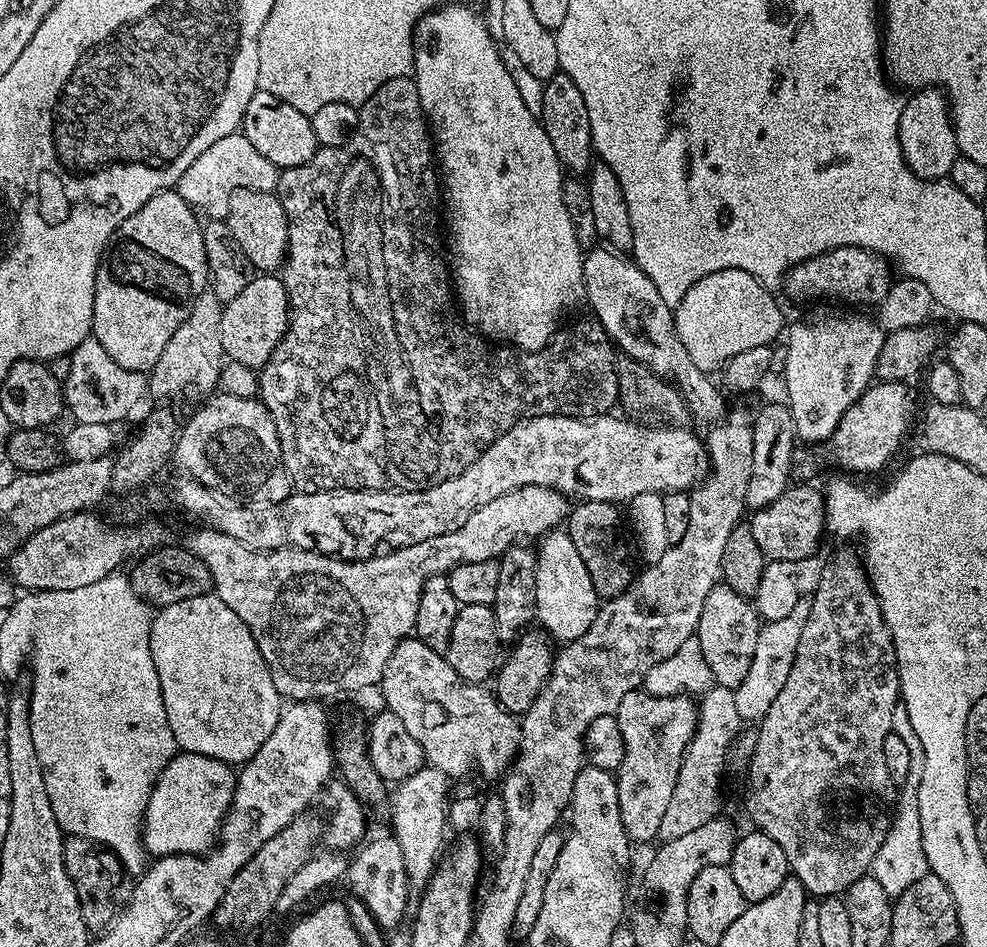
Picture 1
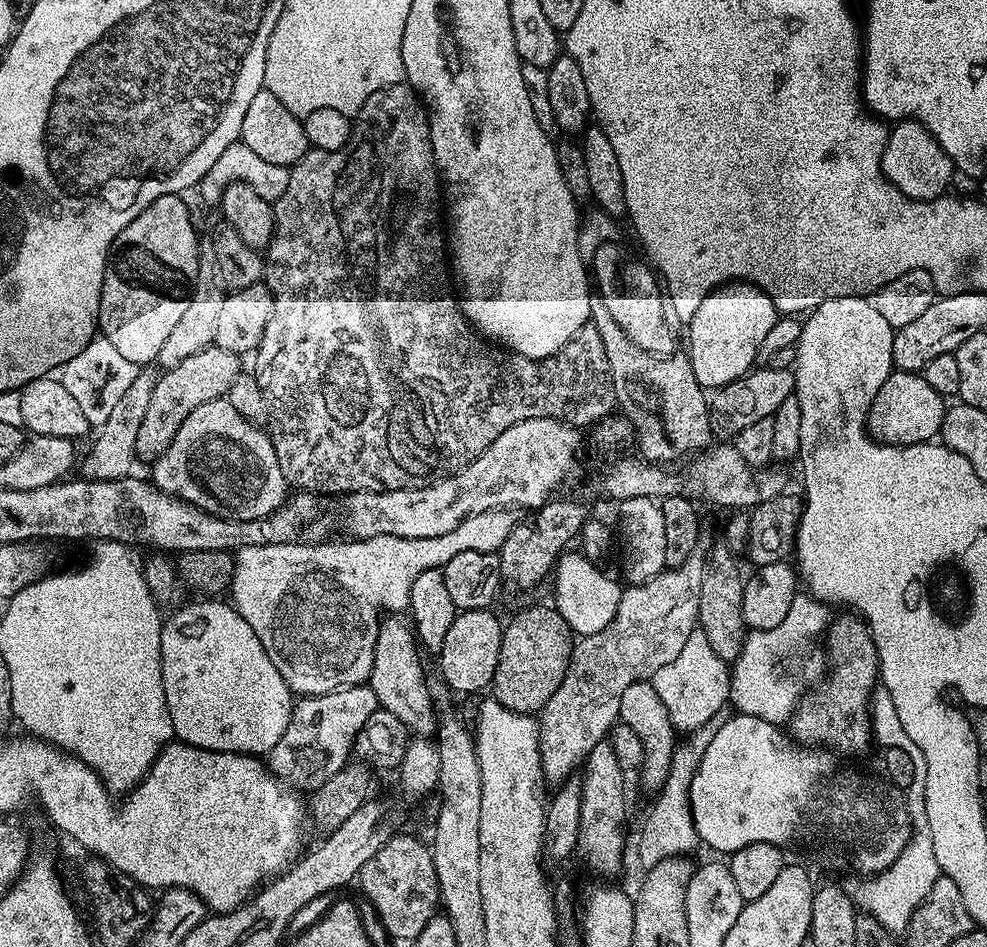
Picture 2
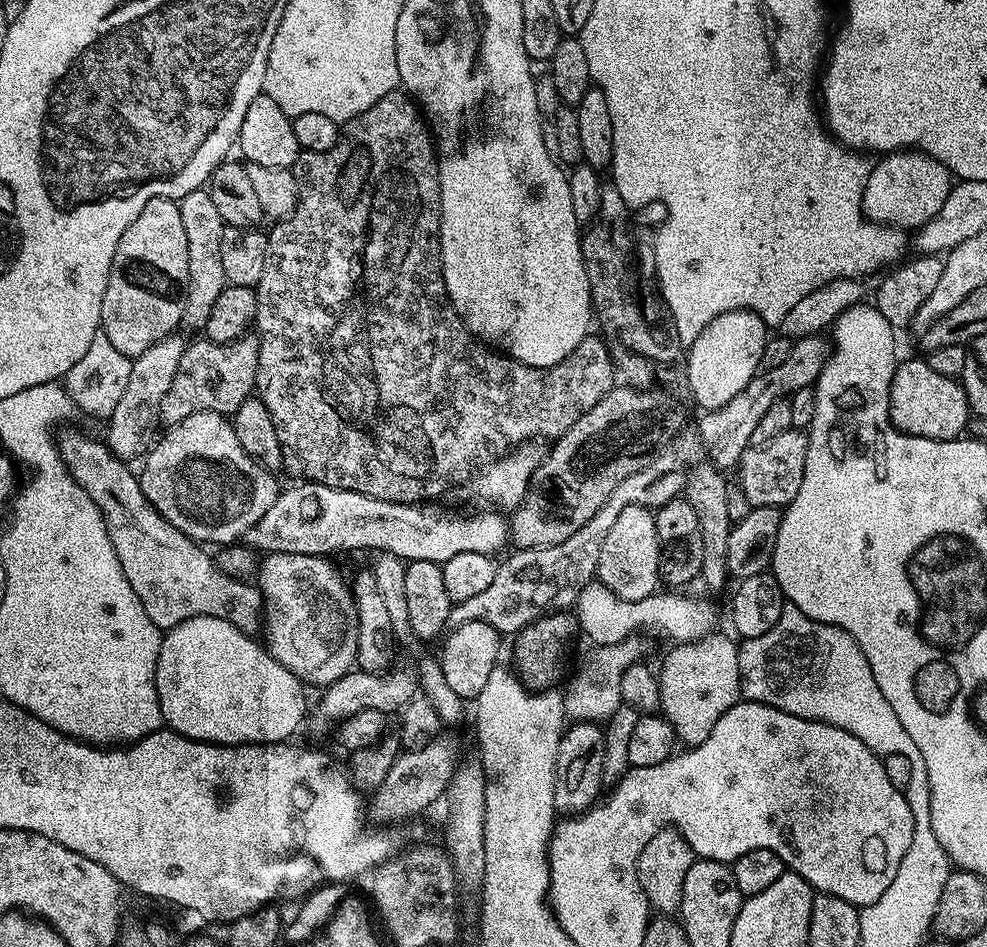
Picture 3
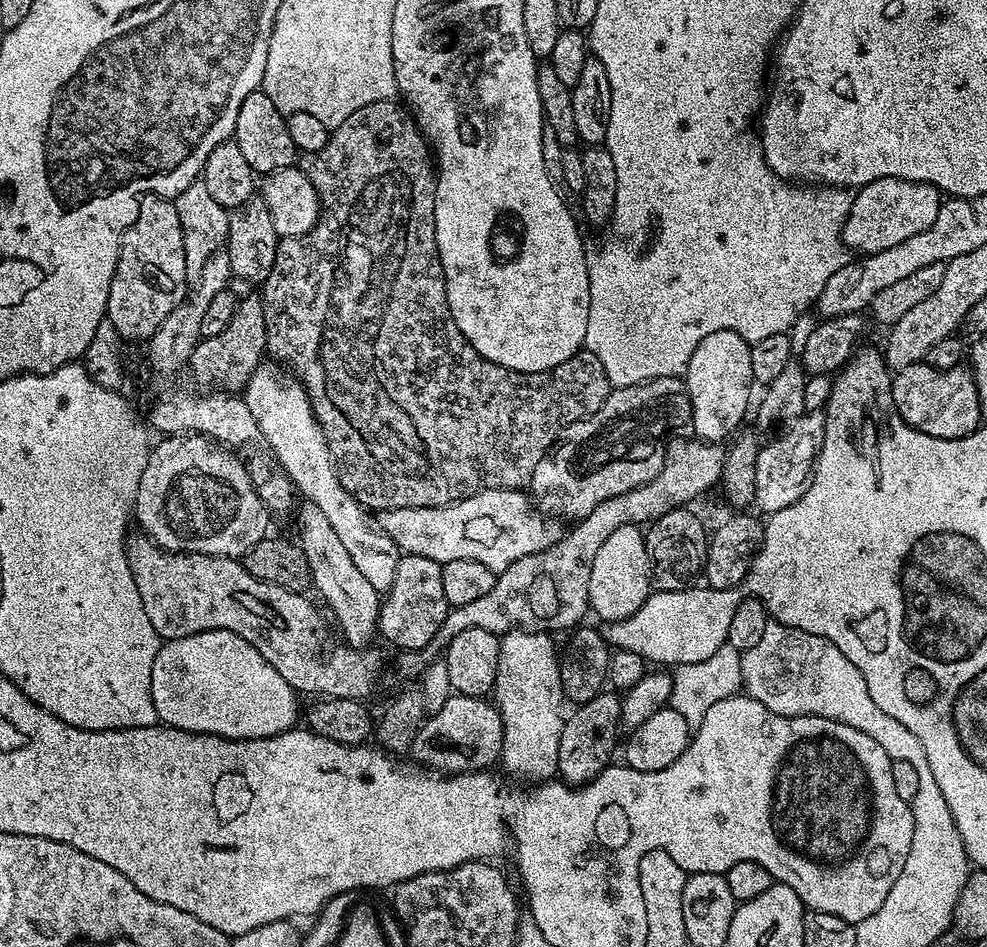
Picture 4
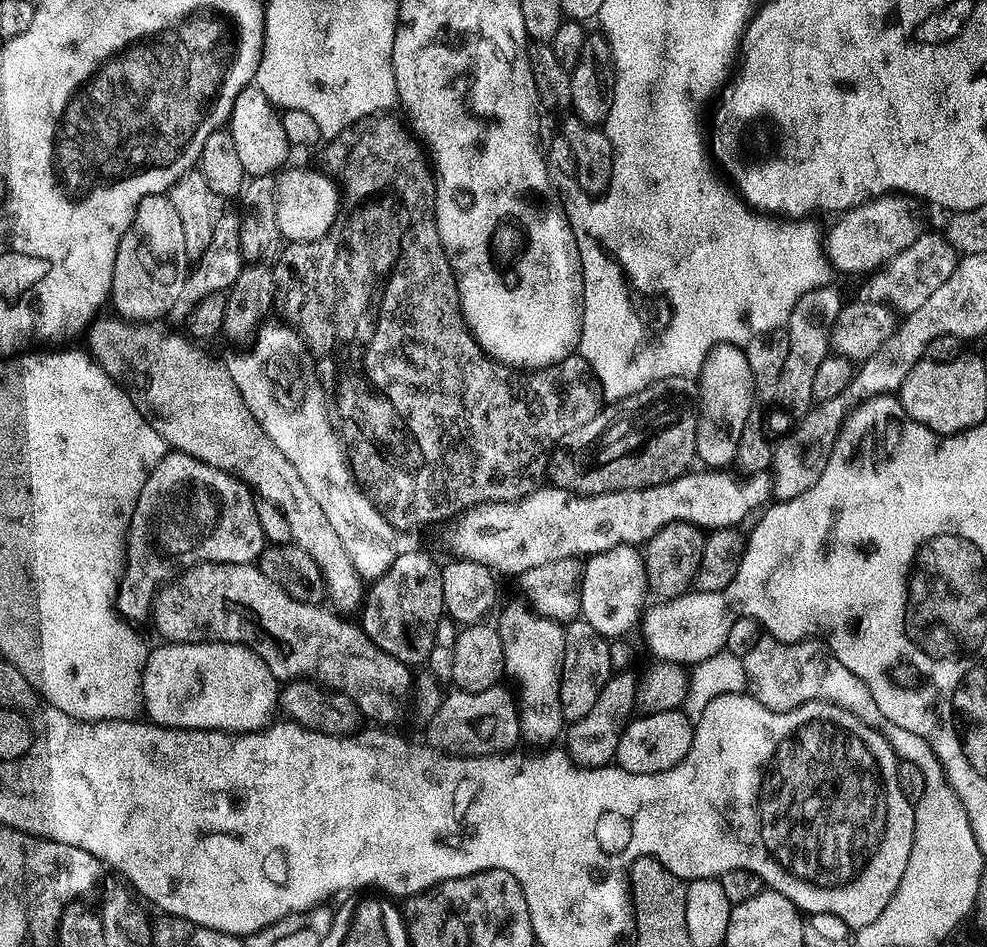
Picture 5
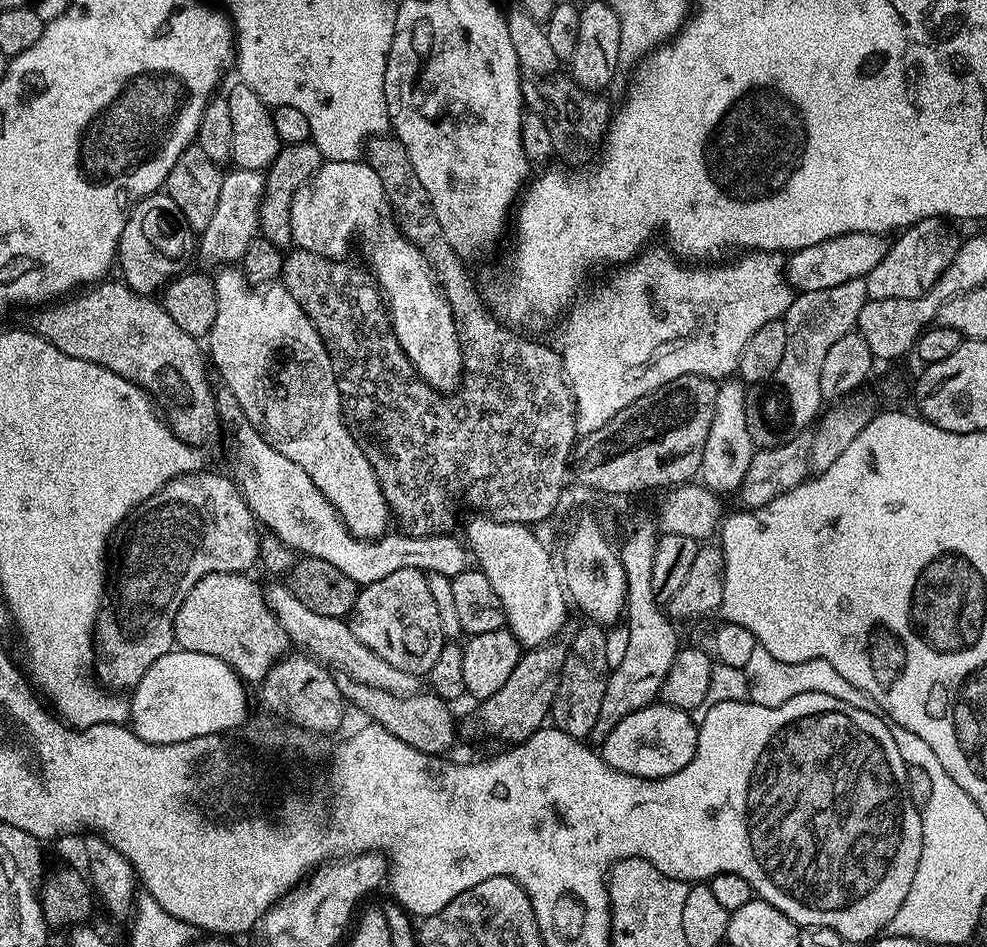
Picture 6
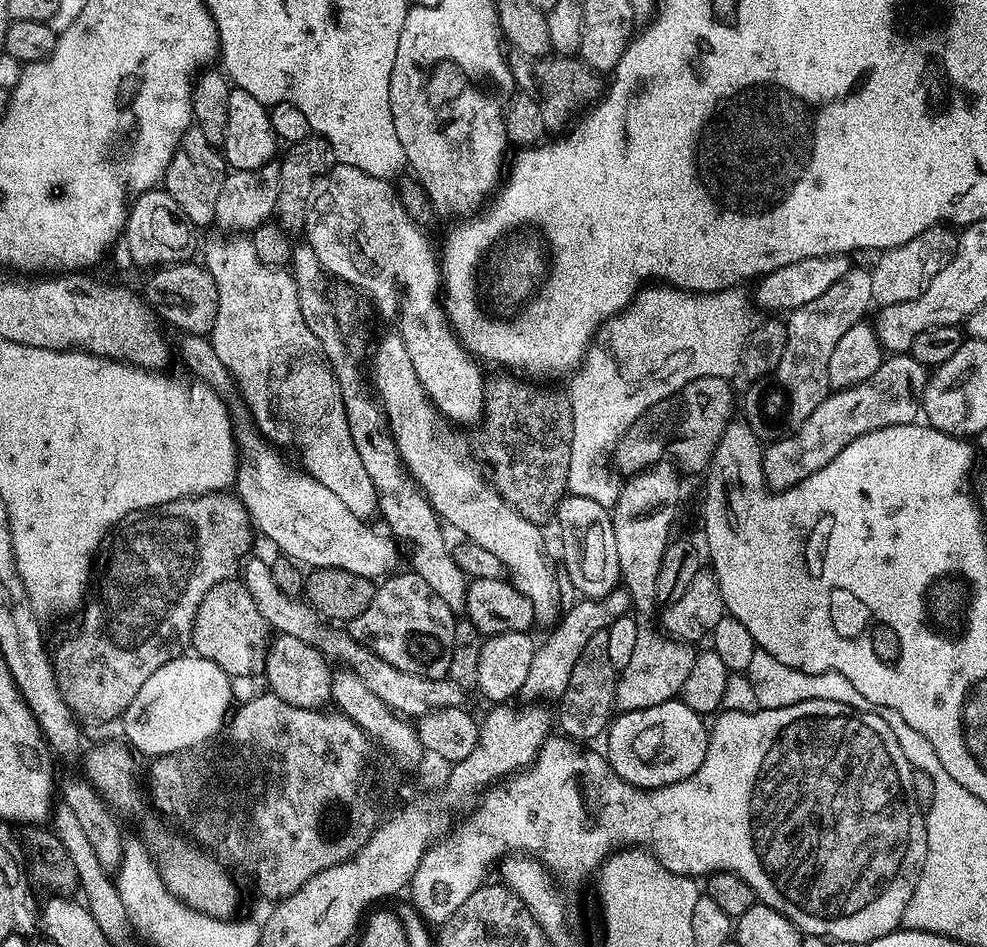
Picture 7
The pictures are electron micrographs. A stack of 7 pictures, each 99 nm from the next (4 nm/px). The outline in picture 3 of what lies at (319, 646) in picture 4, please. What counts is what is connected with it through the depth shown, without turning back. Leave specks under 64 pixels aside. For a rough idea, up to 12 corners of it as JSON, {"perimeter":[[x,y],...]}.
{"perimeter":[[84,432],[59,437],[150,620],[261,631],[259,587],[170,526],[137,473]]}

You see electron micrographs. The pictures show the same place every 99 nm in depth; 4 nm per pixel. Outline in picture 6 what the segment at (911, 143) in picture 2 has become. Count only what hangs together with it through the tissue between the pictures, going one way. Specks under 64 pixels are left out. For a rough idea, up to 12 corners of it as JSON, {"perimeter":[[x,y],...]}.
{"perimeter":[[851,232],[787,257],[797,293],[863,280],[889,241]]}

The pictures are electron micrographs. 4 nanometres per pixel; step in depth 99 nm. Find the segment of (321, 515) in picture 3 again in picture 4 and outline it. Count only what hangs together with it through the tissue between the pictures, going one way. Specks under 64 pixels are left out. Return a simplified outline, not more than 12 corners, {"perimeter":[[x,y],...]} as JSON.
{"perimeter":[[515,488],[379,513],[401,553],[499,574],[566,531]]}

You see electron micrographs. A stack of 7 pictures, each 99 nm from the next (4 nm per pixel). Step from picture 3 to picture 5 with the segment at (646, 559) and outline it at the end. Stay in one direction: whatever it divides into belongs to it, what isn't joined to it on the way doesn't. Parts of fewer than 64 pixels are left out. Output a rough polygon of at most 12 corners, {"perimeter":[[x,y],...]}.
{"perimeter":[[633,545],[589,557],[580,613],[598,634],[621,639],[648,599]]}

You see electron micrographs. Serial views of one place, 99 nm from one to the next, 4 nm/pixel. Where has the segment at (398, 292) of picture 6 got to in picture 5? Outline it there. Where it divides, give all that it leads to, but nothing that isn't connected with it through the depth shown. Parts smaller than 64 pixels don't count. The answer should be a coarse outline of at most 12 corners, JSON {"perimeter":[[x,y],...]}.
{"perimeter":[[327,171],[276,176],[278,230],[309,244],[332,228],[342,192]]}

